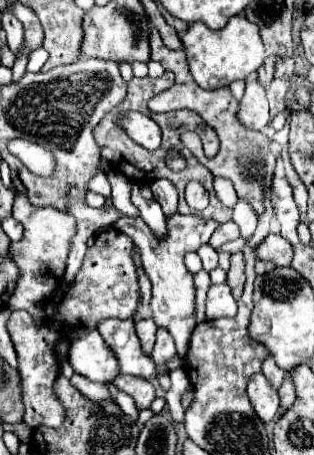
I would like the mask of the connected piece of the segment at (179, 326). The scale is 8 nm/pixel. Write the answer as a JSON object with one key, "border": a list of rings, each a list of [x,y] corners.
{"border":[[[173,214],[166,218],[167,234],[165,237],[155,239],[152,230],[141,220],[141,218],[119,218],[113,226],[121,232],[125,232],[133,244],[141,250],[141,260],[145,266],[145,272],[153,284],[153,294],[151,294],[151,310],[153,310],[153,320],[159,328],[169,330],[169,334],[175,340],[177,354],[185,358],[187,348],[189,348],[189,336],[195,328],[195,286],[193,286],[193,274],[187,270],[183,262],[183,254],[189,250],[199,250],[203,244],[209,242],[213,230],[219,226],[211,220],[203,220],[199,216],[183,216],[183,214]]]}

